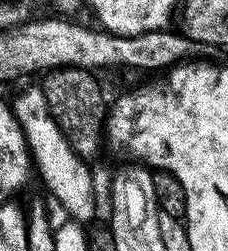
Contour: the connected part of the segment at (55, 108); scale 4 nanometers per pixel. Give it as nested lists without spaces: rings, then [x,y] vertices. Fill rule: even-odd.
[[[55,67],[41,76],[40,90],[46,98],[51,117],[64,133],[68,145],[72,145],[75,153],[87,161],[94,161],[102,143],[104,147],[108,98],[98,84],[98,77],[83,67]]]

